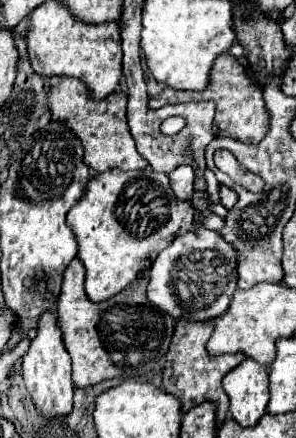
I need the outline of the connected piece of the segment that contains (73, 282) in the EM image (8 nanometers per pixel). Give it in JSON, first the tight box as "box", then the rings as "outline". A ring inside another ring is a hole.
{"box":[57,260,175,388],"outline":[[[73,260],[65,270],[63,290],[57,300],[57,326],[63,334],[65,350],[73,362],[73,384],[75,388],[93,386],[107,378],[129,378],[147,374],[167,354],[175,322],[149,304],[145,298],[145,286],[149,282],[149,270],[143,270],[137,282],[129,284],[117,296],[105,302],[89,302],[85,290],[85,268]]]}

